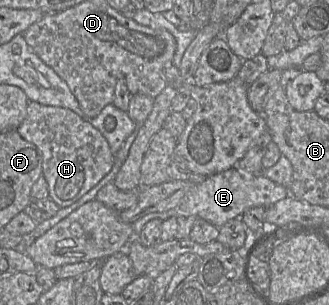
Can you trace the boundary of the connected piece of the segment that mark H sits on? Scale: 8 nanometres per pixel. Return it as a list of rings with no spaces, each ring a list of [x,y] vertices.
[[[29,100],[26,117],[16,130],[41,151],[42,175],[48,183],[49,198],[61,208],[77,202],[110,172],[114,164],[106,138],[70,109]]]

